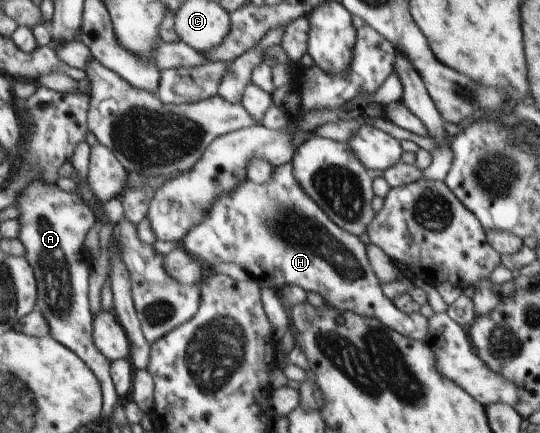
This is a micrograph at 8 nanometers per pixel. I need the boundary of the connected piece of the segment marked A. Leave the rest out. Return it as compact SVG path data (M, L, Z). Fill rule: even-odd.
M34 180L28 185L19 195L17 203L21 213L18 217L21 225L18 238L26 247L24 256L31 263L38 283L36 309L47 319L49 335L76 352L100 379L103 388L103 411L110 415L120 397L111 378L112 361L92 343L93 323L88 303L90 267L88 263L82 263L82 259L90 257L82 247L88 231L94 227L96 216L77 192L66 192L56 184L47 184L40 180Z

